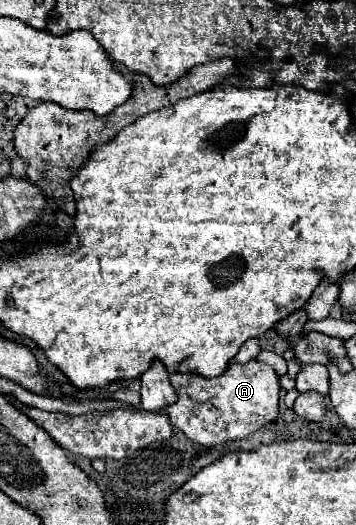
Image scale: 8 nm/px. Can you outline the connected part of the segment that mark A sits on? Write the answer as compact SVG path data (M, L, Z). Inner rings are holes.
M251 360L247 364L233 362L229 364L227 372L217 378L203 378L199 374L171 374L171 384L179 396L179 400L171 406L167 406L167 414L171 418L171 424L179 428L189 440L201 444L201 446L217 446L227 440L241 440L247 438L251 432L259 430L265 424L271 424L279 418L279 376L275 370L267 364L261 364L257 360Z

